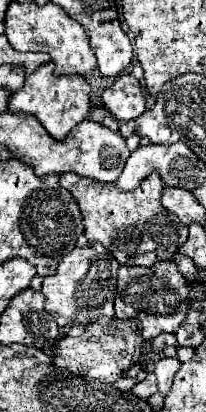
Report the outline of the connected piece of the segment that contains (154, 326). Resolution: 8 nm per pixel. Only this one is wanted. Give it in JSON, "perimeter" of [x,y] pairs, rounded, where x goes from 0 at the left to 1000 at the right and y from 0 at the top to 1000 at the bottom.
{"perimeter":[[[840,631],[743,646],[578,646],[558,709],[558,772],[665,777],[694,825],[782,806],[859,806],[917,752],[917,689]]]}

